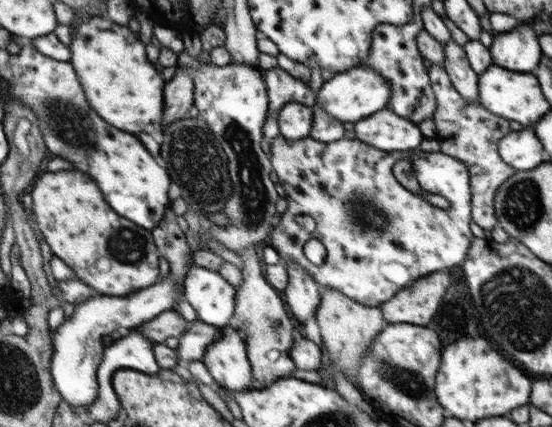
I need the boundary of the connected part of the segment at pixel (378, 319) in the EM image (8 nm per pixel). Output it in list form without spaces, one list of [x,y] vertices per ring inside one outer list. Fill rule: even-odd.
[[[320,287],[320,294],[321,301],[314,319],[321,330],[329,358],[346,376],[358,376],[358,366],[362,363],[360,360],[364,357],[364,353],[368,352],[375,337],[388,324],[383,311],[379,307],[358,304],[349,297],[341,295],[337,288]]]

